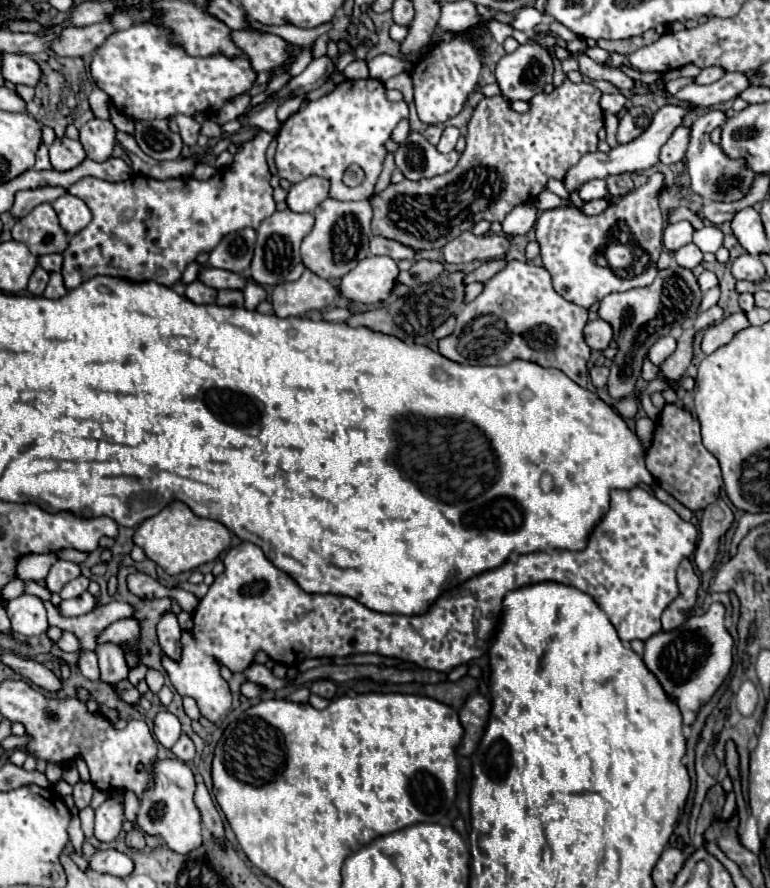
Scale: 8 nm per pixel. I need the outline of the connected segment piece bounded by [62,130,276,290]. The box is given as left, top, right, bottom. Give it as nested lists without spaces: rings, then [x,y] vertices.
[[[258,132],[256,138],[244,142],[240,150],[234,154],[232,166],[226,172],[218,172],[208,180],[196,178],[172,178],[172,180],[154,180],[132,176],[124,182],[106,182],[98,178],[82,178],[72,186],[72,194],[84,200],[92,212],[92,222],[70,238],[70,246],[66,248],[62,276],[68,290],[80,286],[82,282],[94,278],[96,274],[120,276],[132,282],[152,280],[162,286],[172,286],[182,278],[182,272],[200,252],[210,252],[222,236],[242,230],[242,228],[258,228],[258,224],[276,212],[274,190],[270,186],[272,172],[266,162],[266,148],[272,136],[268,132]]]

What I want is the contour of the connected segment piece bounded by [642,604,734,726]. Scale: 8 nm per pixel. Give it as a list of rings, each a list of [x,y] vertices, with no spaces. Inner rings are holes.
[[[712,604],[702,616],[690,614],[680,628],[658,632],[654,638],[646,640],[642,658],[648,670],[660,680],[666,694],[676,700],[686,726],[694,722],[698,708],[712,698],[716,688],[728,676],[732,668],[732,644],[732,636],[724,628],[722,604]]]

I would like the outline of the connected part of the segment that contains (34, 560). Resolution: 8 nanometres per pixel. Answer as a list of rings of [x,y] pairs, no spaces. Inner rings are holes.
[[[30,554],[18,560],[18,568],[16,574],[22,580],[44,580],[48,576],[50,566],[58,560],[56,554]]]

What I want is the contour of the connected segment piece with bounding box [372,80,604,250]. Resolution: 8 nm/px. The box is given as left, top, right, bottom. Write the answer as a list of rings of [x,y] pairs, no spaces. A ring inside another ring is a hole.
[[[564,80],[550,94],[538,92],[530,100],[530,108],[522,114],[512,110],[512,102],[502,94],[484,98],[470,118],[470,130],[466,132],[466,150],[460,154],[456,168],[428,180],[402,180],[400,184],[390,184],[372,200],[372,234],[396,240],[404,246],[410,246],[412,250],[432,250],[442,248],[462,232],[472,230],[480,220],[502,222],[512,208],[534,202],[538,194],[546,190],[550,178],[562,182],[562,178],[566,178],[566,170],[570,170],[570,166],[574,166],[582,154],[598,150],[598,130],[604,128],[600,96],[602,92],[592,84],[574,84],[570,80]]]

